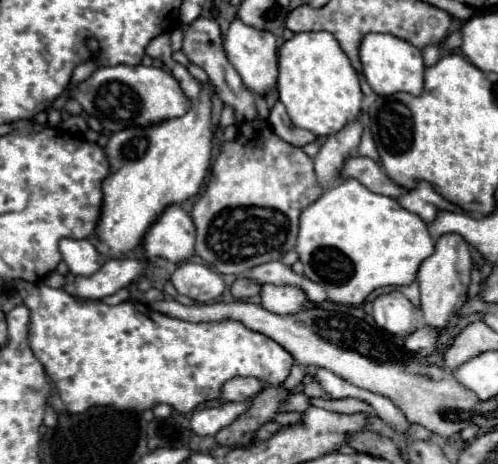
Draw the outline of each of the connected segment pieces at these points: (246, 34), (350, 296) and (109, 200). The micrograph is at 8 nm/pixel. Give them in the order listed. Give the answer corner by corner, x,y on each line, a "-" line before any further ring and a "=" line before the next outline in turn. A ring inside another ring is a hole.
235,19
229,25
229,31
225,35
225,53
235,67
235,71
241,75
243,83
257,95
267,95
275,83
277,83
277,43
275,35
251,25
245,25
243,21
=
343,179
301,213
295,251
303,263
303,273
311,281
321,283
331,301
361,305
363,299
367,299
367,295
379,287
399,287
413,283
421,261
433,253
433,239
429,237
423,219
403,209
395,199
365,189
365,185
361,185
357,179
=
169,33
155,37
146,48
146,54
161,61
173,73
191,107
183,117
165,119
161,123
147,127
117,131
105,145
105,153
111,163
111,173
103,181
105,199
103,199
103,215
97,227
99,239
97,249
101,251
101,255
109,257
131,257
131,255
141,257
137,249
141,247
141,239
149,229
149,225
159,217
159,213
165,207
173,203
183,203
201,189
211,161
213,149
211,99
215,95
215,87
211,83
205,85
199,83
189,75
189,71
183,65
171,59

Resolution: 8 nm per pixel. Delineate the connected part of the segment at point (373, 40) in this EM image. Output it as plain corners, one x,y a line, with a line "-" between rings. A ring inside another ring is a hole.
367,33
361,39
359,59
363,65
363,75
377,95
389,95
389,93
399,93
399,91
413,93
413,95
421,93
425,65
423,65
421,49
417,49
415,45
411,45
399,37
393,37
393,35

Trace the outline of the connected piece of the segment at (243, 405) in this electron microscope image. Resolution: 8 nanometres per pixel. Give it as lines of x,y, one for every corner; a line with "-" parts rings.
249,401
223,403
219,407
207,407
207,409
195,411
191,417
191,429
193,429
193,433
197,433
201,437
215,435
219,429
223,429
235,417
239,417
245,409
249,409

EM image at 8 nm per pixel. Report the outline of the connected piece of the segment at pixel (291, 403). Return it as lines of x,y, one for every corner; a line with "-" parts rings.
289,393
285,401
281,401
279,405
279,411
285,413
285,411
297,411
297,413
303,413
305,409
309,409
309,397
305,393

